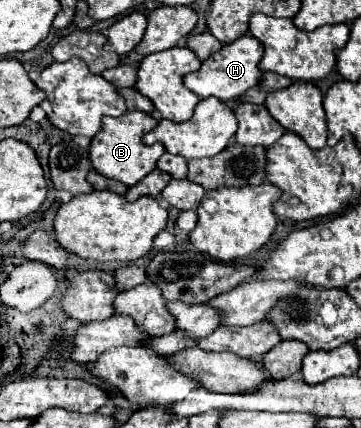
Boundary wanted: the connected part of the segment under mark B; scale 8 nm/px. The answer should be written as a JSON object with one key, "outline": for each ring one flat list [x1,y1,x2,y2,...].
{"outline":[[128,111,120,117,104,117,102,119,102,129,92,137,90,143,90,163,92,167,100,173,106,175,108,179,120,181,126,187,132,187,138,183,142,177,146,177,150,171,156,169,158,157,164,153,162,145,144,145,142,135,152,131,152,127,158,121,150,115,142,115,142,111]]}

